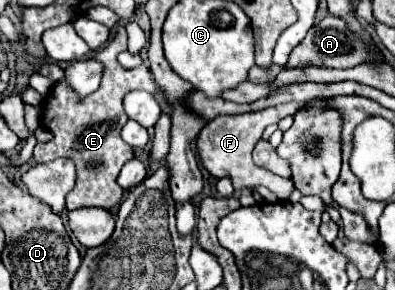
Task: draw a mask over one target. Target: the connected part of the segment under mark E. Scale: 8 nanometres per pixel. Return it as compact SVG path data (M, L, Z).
M119 25L119 33L113 41L107 43L101 51L95 53L95 59L99 59L105 65L101 87L87 99L79 101L75 93L71 93L71 87L65 87L65 81L59 81L53 91L47 95L47 107L43 113L43 127L49 127L49 131L55 135L49 143L37 143L33 151L35 163L47 163L49 159L57 157L71 157L77 165L79 177L77 185L67 193L67 209L81 209L81 207L103 207L113 209L123 199L123 189L117 183L117 175L121 167L131 161L133 149L121 139L121 129L127 123L128 116L123 109L123 97L133 89L143 89L149 93L159 93L157 83L153 81L151 71L145 65L139 65L135 69L125 69L117 63L117 53L127 49L127 33L125 27Z

